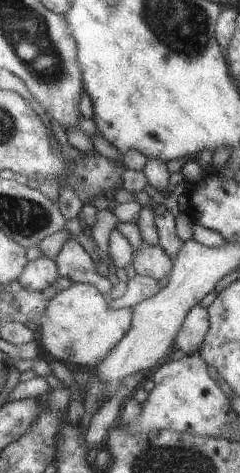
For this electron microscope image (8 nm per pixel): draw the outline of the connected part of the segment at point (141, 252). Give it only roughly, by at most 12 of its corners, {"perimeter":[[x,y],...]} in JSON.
{"perimeter":[[143,242],[133,252],[136,275],[169,274],[171,259],[158,244]]}

